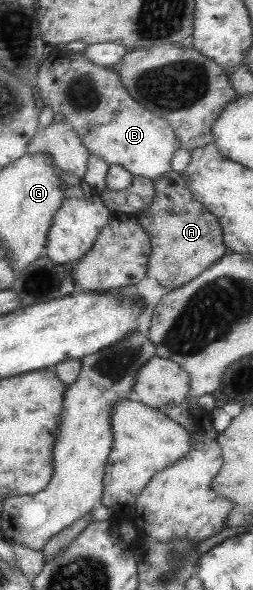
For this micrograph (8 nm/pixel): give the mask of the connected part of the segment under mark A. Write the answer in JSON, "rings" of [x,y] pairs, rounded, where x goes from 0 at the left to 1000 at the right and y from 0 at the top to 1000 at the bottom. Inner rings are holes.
{"rings":[[[660,298],[609,303],[609,310],[621,317],[613,339],[597,349],[545,356],[542,364],[557,383],[589,393],[605,417],[585,469],[605,469],[644,486],[704,488],[783,471],[889,434],[897,417],[881,403],[881,380],[866,366],[771,339],[731,302],[715,303],[723,317]],[[676,447],[704,453],[704,463],[676,464]]]}

